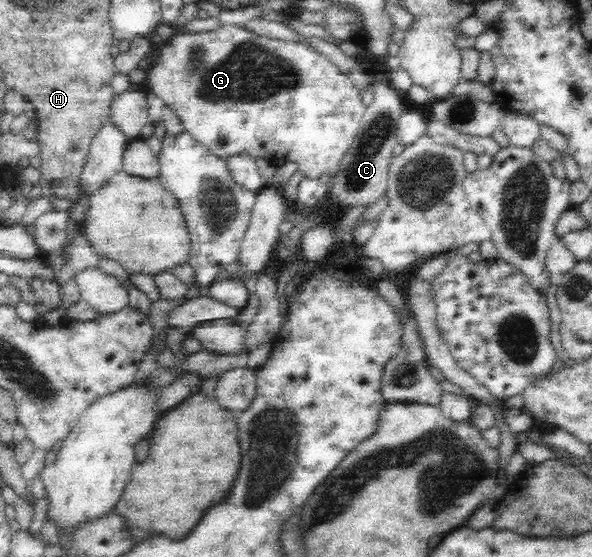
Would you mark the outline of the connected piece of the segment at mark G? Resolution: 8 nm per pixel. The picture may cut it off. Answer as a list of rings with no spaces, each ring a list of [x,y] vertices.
[[[222,25],[215,31],[207,33],[193,33],[178,30],[165,43],[156,47],[153,51],[154,60],[150,68],[145,71],[147,83],[151,87],[152,93],[161,99],[166,107],[173,110],[183,122],[185,132],[191,134],[201,145],[205,146],[212,154],[217,156],[234,156],[237,154],[247,154],[251,157],[263,157],[270,160],[275,166],[280,166],[285,161],[294,161],[298,165],[298,170],[303,178],[318,179],[323,173],[333,175],[339,173],[339,161],[347,153],[357,131],[360,121],[363,119],[366,105],[363,104],[360,91],[353,87],[349,76],[339,72],[339,68],[323,54],[311,49],[307,45],[299,42],[281,41],[278,38],[264,37],[244,27],[235,25]]]

